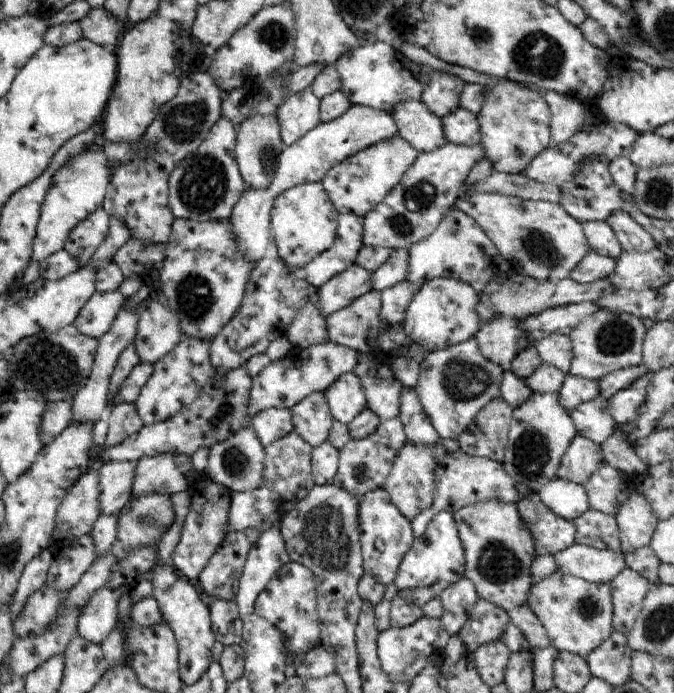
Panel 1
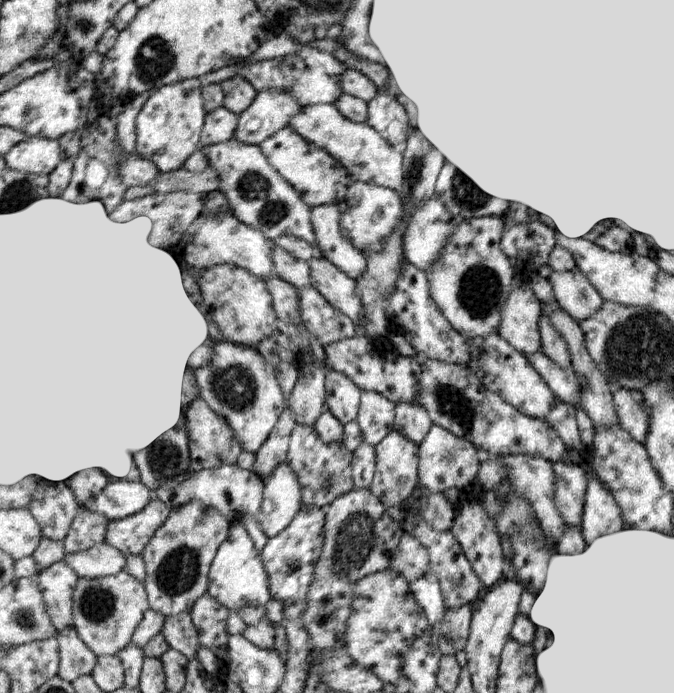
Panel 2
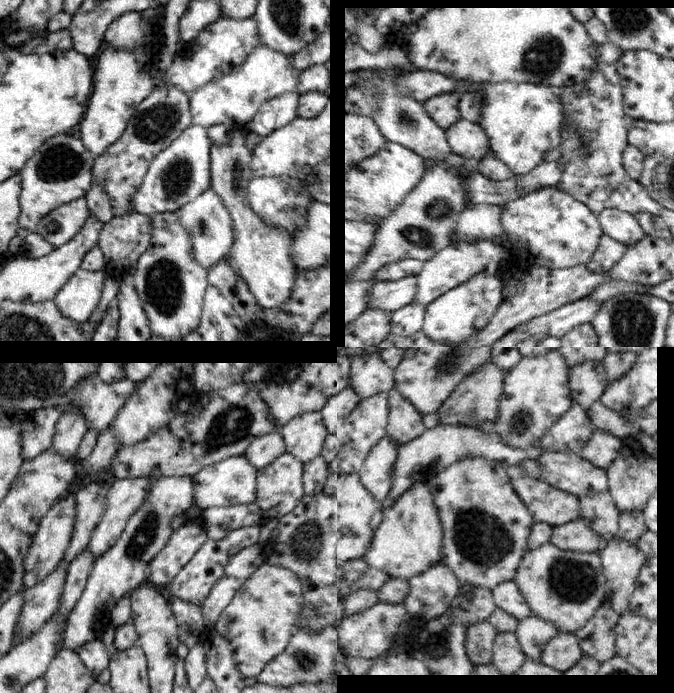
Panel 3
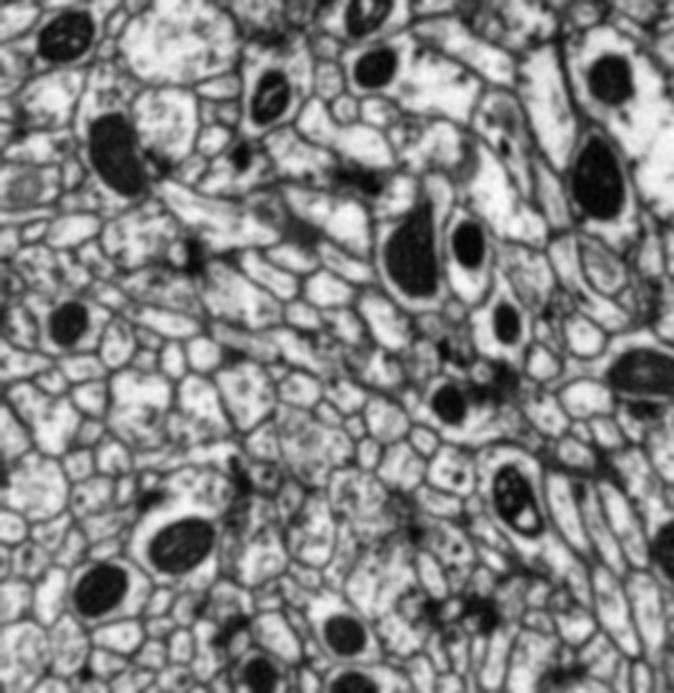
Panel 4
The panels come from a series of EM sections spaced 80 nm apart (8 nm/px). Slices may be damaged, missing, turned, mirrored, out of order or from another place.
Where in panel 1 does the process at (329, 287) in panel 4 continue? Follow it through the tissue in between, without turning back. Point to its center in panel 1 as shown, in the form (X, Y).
(393, 271)

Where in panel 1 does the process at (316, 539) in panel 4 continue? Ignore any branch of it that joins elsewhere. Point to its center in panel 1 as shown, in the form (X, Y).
(385, 535)

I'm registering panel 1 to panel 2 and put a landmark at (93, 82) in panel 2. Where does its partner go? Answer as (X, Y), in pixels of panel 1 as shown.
(601, 76)

